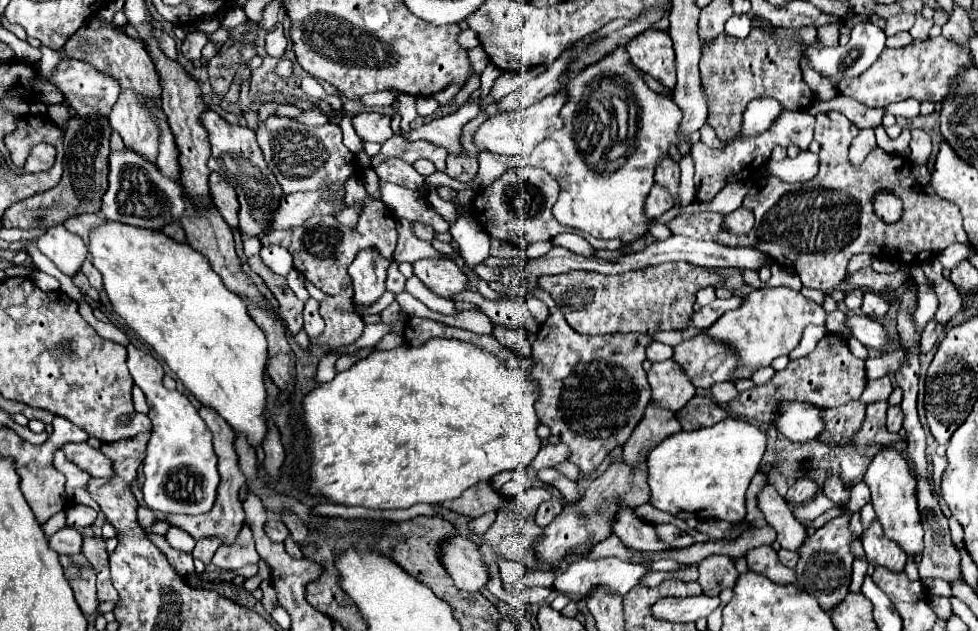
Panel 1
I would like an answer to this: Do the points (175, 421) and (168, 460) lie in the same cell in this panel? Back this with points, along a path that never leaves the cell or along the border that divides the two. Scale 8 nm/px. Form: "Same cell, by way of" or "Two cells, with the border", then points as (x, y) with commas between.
Same cell, by way of (174, 441)

